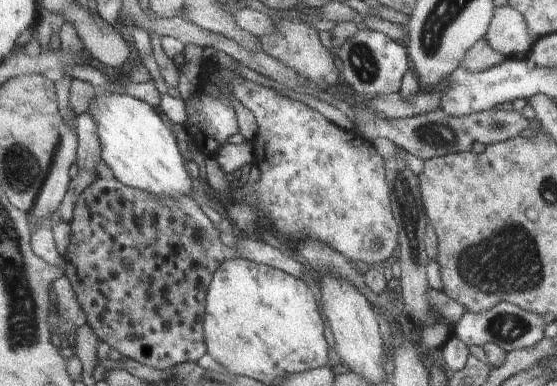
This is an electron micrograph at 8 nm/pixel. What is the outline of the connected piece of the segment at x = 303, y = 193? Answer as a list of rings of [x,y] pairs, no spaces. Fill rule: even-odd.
[[[242,76],[234,77],[231,80],[233,87],[233,94],[238,100],[247,107],[257,120],[258,130],[253,138],[254,142],[254,152],[256,155],[256,160],[254,164],[258,166],[260,170],[260,180],[258,182],[239,182],[236,183],[236,189],[232,198],[234,200],[246,199],[249,203],[256,205],[264,214],[268,215],[272,220],[274,228],[280,231],[284,235],[289,237],[289,239],[296,241],[308,239],[318,239],[322,242],[328,243],[331,247],[334,247],[338,252],[346,255],[352,262],[366,262],[370,265],[386,265],[395,258],[397,258],[397,253],[399,250],[399,226],[398,221],[393,213],[393,203],[392,197],[390,196],[389,181],[387,180],[385,171],[385,159],[376,152],[376,148],[372,145],[371,141],[366,140],[362,135],[360,135],[355,130],[347,131],[333,124],[330,120],[327,120],[318,111],[300,103],[299,101],[286,98],[286,96],[280,96],[278,92],[268,87],[264,87],[252,80],[242,78]],[[379,238],[381,240],[381,247],[376,250],[374,246],[374,240]]]

